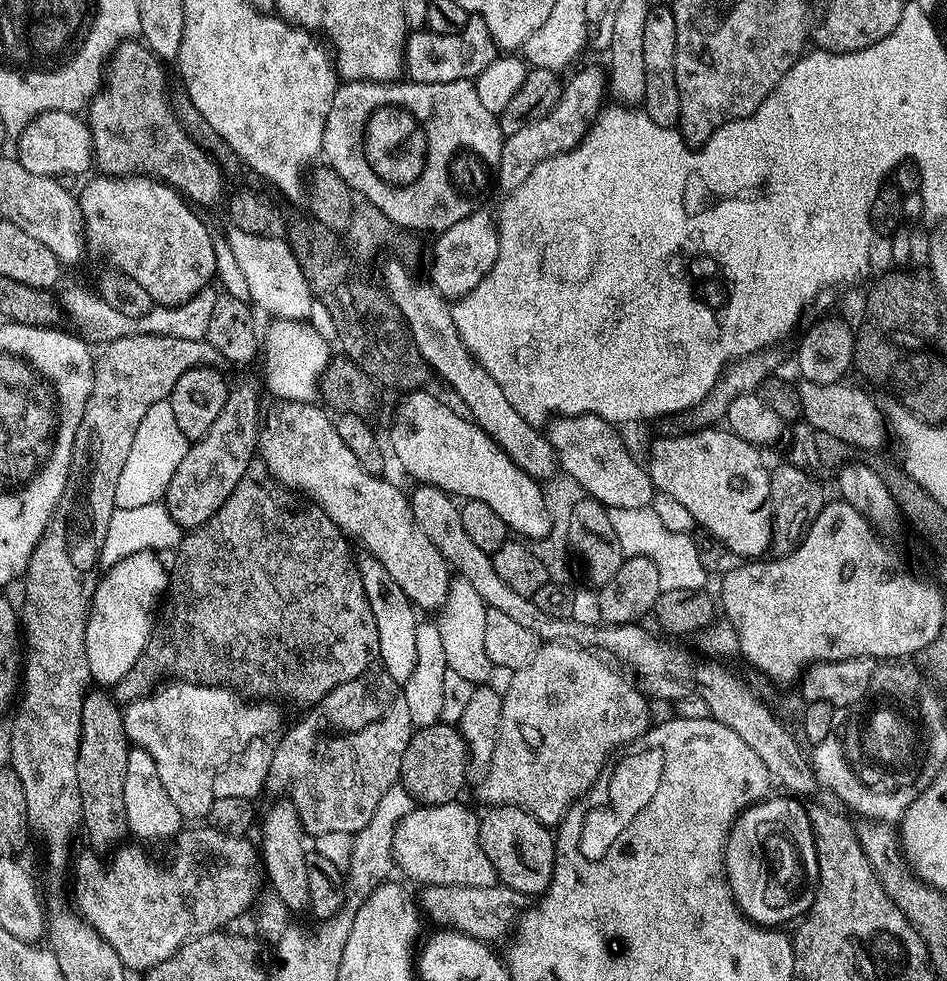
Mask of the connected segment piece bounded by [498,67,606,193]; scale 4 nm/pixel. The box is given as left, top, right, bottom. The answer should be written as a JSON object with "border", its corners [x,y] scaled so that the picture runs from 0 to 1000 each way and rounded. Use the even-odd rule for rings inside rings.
{"border":[[[637,68],[617,69],[604,78],[599,78],[596,94],[585,112],[581,112],[581,116],[568,120],[564,125],[551,128],[551,133],[533,142],[526,172],[526,188],[532,191],[531,195],[539,197],[551,190],[560,173],[577,165],[582,159],[592,159],[603,151],[612,150],[639,109],[638,98],[640,102],[640,73]]]}

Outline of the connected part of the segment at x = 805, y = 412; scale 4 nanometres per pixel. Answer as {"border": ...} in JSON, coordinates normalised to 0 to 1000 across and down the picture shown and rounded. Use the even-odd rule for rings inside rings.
{"border":[[[848,386],[843,392],[846,423],[850,431],[864,441],[874,441],[904,459],[925,461],[936,446],[936,430],[920,404],[895,389],[864,391]]]}

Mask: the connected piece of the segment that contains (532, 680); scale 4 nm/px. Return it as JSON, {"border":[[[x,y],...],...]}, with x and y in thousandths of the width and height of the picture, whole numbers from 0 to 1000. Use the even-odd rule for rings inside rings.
{"border":[[[571,655],[566,666],[551,680],[544,682],[540,689],[536,702],[533,700],[530,705],[528,747],[522,760],[520,778],[513,784],[515,792],[507,799],[507,811],[515,822],[555,822],[571,838],[587,842],[606,817],[635,794],[647,768],[684,745],[685,715],[641,672],[607,656]]]}

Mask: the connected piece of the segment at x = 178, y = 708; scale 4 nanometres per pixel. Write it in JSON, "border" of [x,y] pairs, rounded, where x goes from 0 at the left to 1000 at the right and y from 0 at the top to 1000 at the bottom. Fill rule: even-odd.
{"border":[[[199,696],[186,697],[184,699],[186,700],[177,701],[171,705],[170,703],[166,704],[164,707],[159,707],[150,714],[141,715],[140,718],[134,719],[130,723],[131,744],[135,749],[136,755],[143,761],[153,766],[154,769],[158,769],[158,773],[163,773],[163,777],[167,781],[167,789],[171,793],[171,801],[175,805],[175,809],[180,809],[180,818],[184,818],[184,822],[188,822],[191,833],[199,835],[200,832],[201,835],[207,836],[210,832],[219,833],[223,829],[224,818],[228,814],[228,810],[226,809],[226,793],[230,789],[232,782],[248,773],[265,754],[269,754],[276,749],[275,741],[278,740],[279,734],[268,723],[261,722],[260,719],[262,718],[248,704],[242,703],[240,700],[219,700],[211,697]]]}

